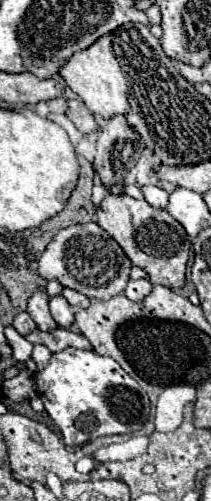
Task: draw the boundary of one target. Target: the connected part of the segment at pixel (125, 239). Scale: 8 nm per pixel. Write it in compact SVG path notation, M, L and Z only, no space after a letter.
M108 193L102 199L100 207L96 209L96 223L104 231L108 231L110 237L118 241L118 245L130 257L132 265L138 265L148 273L150 283L166 285L172 289L178 289L184 285L190 241L186 231L182 231L182 225L168 211L152 207L144 199L136 201L126 193L124 195Z

